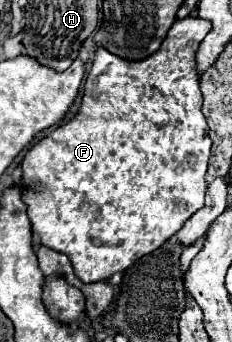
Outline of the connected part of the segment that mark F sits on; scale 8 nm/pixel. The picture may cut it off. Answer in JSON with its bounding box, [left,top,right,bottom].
[21,16,211,284]

